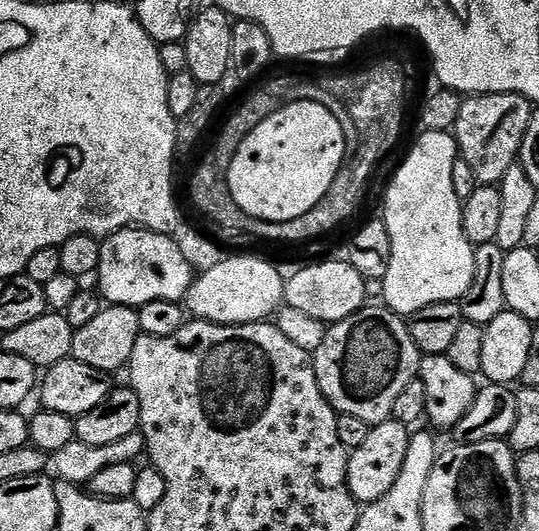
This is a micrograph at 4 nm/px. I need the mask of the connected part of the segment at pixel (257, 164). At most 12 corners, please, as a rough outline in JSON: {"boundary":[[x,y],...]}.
{"boundary":[[287,104],[227,164],[242,216],[312,207],[341,158],[325,110]]}

